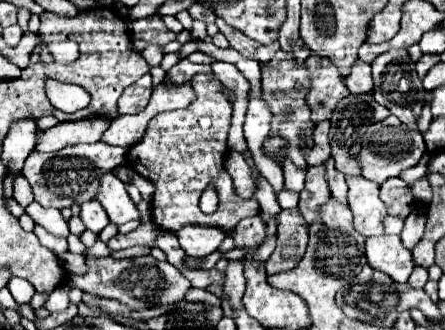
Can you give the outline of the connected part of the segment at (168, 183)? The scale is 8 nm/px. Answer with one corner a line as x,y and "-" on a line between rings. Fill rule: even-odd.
197,73
191,81
193,91
197,93
197,101
193,101
187,109
177,109
177,111
165,111
157,117
151,119
143,139
135,143
127,151
127,163
147,181
155,185
155,191
161,195
153,195
151,201
151,217
153,223
159,225
165,231
179,231
183,225
209,225
209,227
219,227
223,231
231,231
241,219
245,217
255,217
261,213
261,207
255,199
241,199
235,189
233,189
233,179
225,171
225,157
227,157
227,131
231,123
231,103
227,95
223,93
223,83
215,77
215,73
-
207,185
215,185
219,191
219,207
215,213
205,215
199,209
199,197

